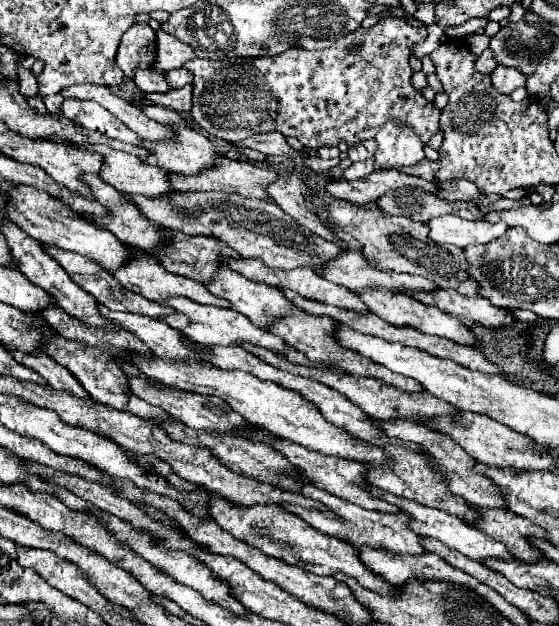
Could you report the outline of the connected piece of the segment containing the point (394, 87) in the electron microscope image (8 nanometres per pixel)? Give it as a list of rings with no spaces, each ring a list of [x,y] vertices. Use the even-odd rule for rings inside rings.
[[[387,17],[373,25],[371,29],[355,29],[347,33],[335,45],[321,51],[305,51],[299,47],[291,47],[275,57],[253,57],[253,59],[191,59],[183,67],[193,71],[193,109],[191,117],[199,123],[209,135],[225,141],[243,141],[257,133],[279,131],[285,137],[297,137],[305,149],[317,147],[333,147],[339,141],[347,141],[347,145],[357,145],[359,141],[373,139],[375,133],[383,127],[383,121],[401,119],[411,125],[423,143],[427,143],[439,131],[439,115],[441,111],[435,103],[427,101],[413,85],[411,85],[411,67],[409,53],[417,43],[427,39],[425,27],[409,27],[403,19]],[[353,43],[361,43],[361,49],[347,53],[347,47]]]

